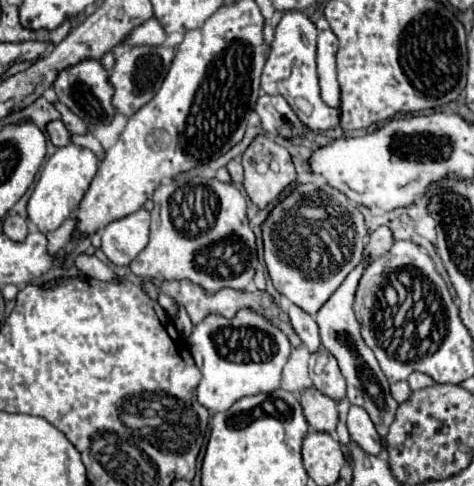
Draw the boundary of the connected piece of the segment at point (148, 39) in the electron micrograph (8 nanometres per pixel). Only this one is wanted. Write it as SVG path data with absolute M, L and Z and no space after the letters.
M156 19L146 21L144 25L140 25L138 29L134 29L126 43L128 45L160 45L166 39L166 33L162 33L162 27Z

